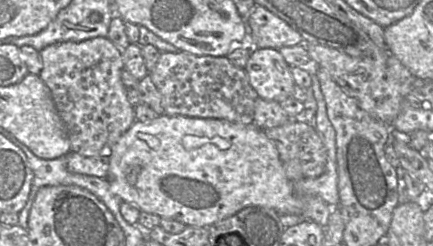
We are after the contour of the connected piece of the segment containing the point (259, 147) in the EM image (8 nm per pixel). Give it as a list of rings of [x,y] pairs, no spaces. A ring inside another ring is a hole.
[[[166,114],[159,115],[152,121],[135,121],[133,125],[125,132],[117,143],[113,146],[112,152],[107,159],[108,175],[106,177],[111,191],[118,196],[121,202],[127,202],[135,205],[141,212],[155,214],[161,219],[169,219],[181,222],[186,227],[209,228],[211,225],[230,217],[243,208],[249,206],[262,206],[274,209],[279,215],[297,215],[317,223],[325,228],[331,214],[332,208],[319,196],[298,196],[294,193],[293,184],[287,178],[283,164],[279,158],[277,148],[269,140],[264,131],[254,125],[238,125],[223,119],[215,118],[195,118],[187,116],[169,116]]]

